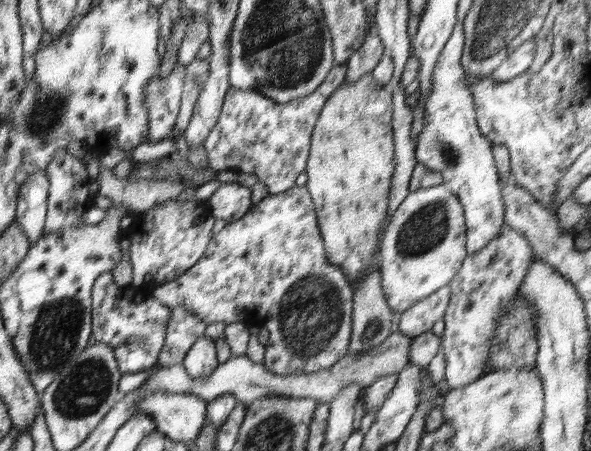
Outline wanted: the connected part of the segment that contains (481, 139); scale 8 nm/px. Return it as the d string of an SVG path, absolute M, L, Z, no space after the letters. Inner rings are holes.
M457 21L453 28L448 42L444 45L436 66L432 73L432 90L428 94L428 99L424 101L424 129L418 135L416 141L415 158L424 167L440 172L442 182L459 198L464 208L466 227L466 251L467 254L474 254L482 251L484 246L500 235L502 225L505 224L505 208L501 195L498 170L493 160L492 141L485 138L478 129L476 120L476 105L472 97L471 88L465 80L466 72L461 65L463 46L465 45L465 34L463 24Z

